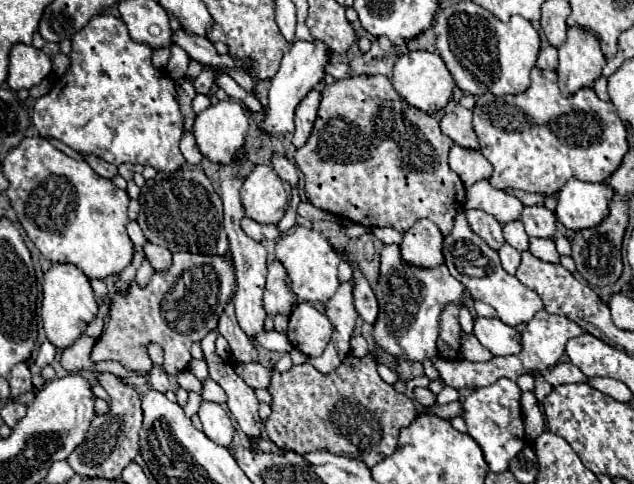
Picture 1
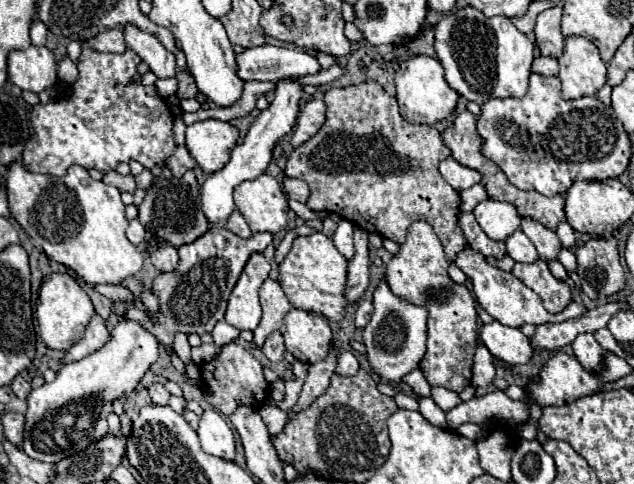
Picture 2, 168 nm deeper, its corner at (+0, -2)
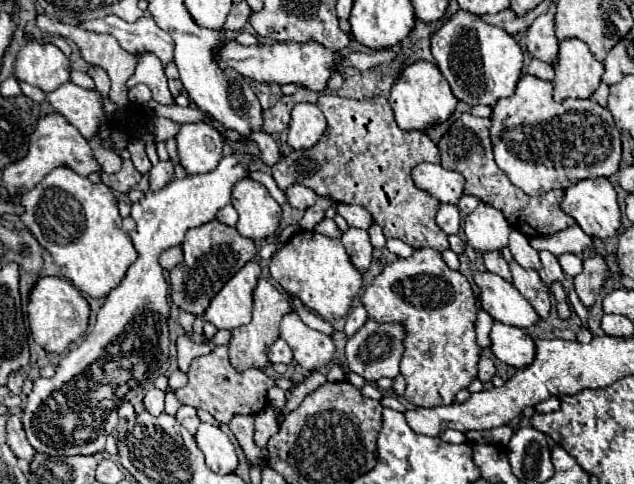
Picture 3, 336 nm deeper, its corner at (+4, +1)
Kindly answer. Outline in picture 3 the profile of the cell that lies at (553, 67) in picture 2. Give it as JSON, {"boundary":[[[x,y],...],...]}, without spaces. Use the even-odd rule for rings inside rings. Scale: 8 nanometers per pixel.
{"boundary":[[[532,59],[528,65],[528,73],[546,81],[554,81],[554,67],[550,63],[544,63],[540,59]]]}

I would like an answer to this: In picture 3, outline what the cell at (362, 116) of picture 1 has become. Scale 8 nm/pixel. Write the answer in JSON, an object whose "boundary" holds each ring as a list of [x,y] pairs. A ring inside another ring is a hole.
{"boundary":[[[320,95],[316,105],[328,119],[326,133],[314,147],[292,151],[272,167],[272,177],[278,187],[286,191],[288,185],[300,183],[310,187],[318,197],[360,205],[372,215],[374,223],[384,229],[386,237],[402,239],[414,249],[450,249],[448,235],[436,225],[440,201],[416,187],[412,179],[412,169],[422,161],[440,163],[438,145],[424,131],[402,131],[384,97],[358,101],[338,95]]]}

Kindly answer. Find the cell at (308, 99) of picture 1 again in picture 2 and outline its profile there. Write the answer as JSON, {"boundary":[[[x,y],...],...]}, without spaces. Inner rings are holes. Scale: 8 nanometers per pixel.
{"boundary":[[[312,98],[300,108],[300,114],[298,114],[296,126],[292,130],[292,138],[290,138],[290,144],[294,148],[302,146],[324,126],[324,120],[326,120],[324,112],[326,112],[326,106],[320,98]]]}

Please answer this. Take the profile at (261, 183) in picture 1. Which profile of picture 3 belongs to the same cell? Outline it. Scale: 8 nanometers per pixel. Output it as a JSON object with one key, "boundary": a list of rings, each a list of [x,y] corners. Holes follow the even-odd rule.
{"boundary":[[[250,177],[238,181],[232,189],[232,205],[238,211],[236,229],[240,235],[264,239],[278,233],[282,209],[262,183]]]}

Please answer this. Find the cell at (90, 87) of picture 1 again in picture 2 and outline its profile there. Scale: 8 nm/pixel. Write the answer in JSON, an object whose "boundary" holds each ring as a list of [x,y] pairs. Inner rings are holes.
{"boundary":[[[82,42],[82,56],[78,62],[80,76],[74,82],[74,92],[68,98],[62,98],[58,102],[48,104],[36,104],[30,120],[34,126],[34,138],[24,148],[24,168],[34,174],[50,174],[50,176],[64,176],[68,166],[82,166],[86,170],[100,170],[110,172],[116,168],[118,162],[130,162],[132,158],[138,160],[144,168],[152,168],[154,164],[166,164],[168,156],[176,150],[174,144],[174,116],[168,110],[166,102],[156,96],[154,86],[142,86],[136,82],[130,82],[132,78],[138,78],[136,66],[140,64],[140,58],[126,50],[124,54],[100,54],[90,50]]]}

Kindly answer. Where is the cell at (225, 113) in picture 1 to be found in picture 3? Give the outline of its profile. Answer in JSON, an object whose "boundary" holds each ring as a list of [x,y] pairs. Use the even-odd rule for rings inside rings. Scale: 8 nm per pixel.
{"boundary":[[[208,123],[182,125],[176,141],[180,163],[188,173],[208,173],[222,159],[224,137]]]}

